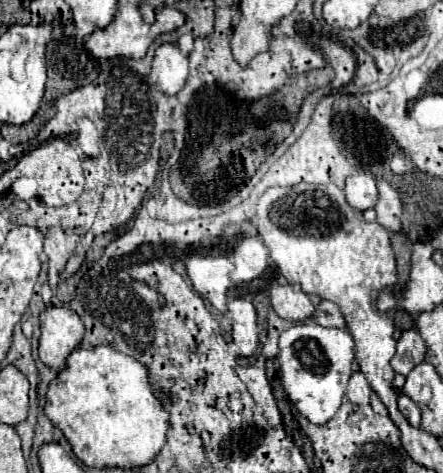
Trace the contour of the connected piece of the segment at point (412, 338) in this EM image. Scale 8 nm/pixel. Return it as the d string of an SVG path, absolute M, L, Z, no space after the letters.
M417 329L403 331L401 339L397 341L397 353L393 357L393 371L407 375L417 363L425 359L425 341L421 339Z

